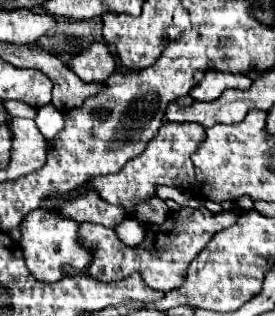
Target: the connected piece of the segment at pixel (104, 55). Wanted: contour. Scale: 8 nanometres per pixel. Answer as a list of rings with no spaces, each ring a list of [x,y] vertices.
[[[91,43],[73,53],[67,67],[85,83],[103,83],[115,71],[115,59],[105,43]]]

